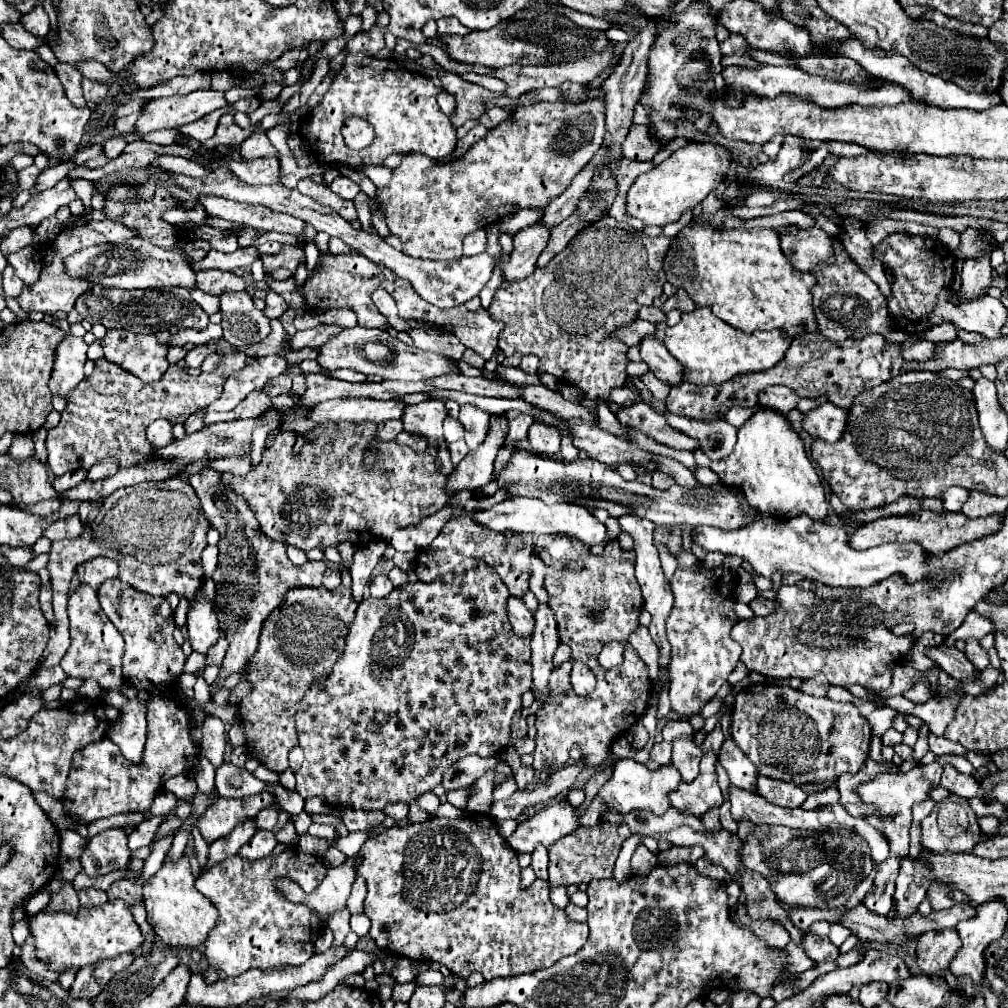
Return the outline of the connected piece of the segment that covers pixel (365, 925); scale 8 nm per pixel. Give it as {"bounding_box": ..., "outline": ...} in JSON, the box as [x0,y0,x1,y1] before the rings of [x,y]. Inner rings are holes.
{"bounding_box":[350,912,370,936],"outline":[[[362,912],[362,914],[352,914],[350,918],[350,928],[352,932],[356,932],[358,936],[366,936],[370,930],[370,918]]]}

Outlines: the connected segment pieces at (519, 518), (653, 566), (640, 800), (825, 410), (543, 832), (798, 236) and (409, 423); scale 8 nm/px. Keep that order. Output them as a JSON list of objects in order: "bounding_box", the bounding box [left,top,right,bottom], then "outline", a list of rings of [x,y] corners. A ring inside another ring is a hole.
[{"bounding_box":[474,498,614,546],"outline":[[[506,498],[504,502],[478,512],[474,518],[478,518],[478,522],[482,522],[488,528],[494,528],[498,532],[502,530],[514,530],[514,532],[526,532],[526,534],[570,534],[578,540],[582,540],[584,544],[592,546],[592,544],[610,544],[614,542],[614,538],[608,538],[608,530],[606,526],[592,514],[590,508],[582,506],[582,504],[572,504],[572,502],[560,502],[560,504],[544,504],[538,498]]]},{"bounding_box":[618,516,674,670],"outline":[[[622,516],[618,518],[618,524],[620,524],[620,530],[630,534],[632,540],[634,540],[634,552],[636,552],[636,578],[638,578],[638,584],[642,588],[642,596],[644,596],[644,608],[652,614],[652,622],[648,626],[654,642],[658,644],[660,648],[660,670],[668,668],[668,662],[670,662],[670,644],[666,642],[666,630],[664,630],[664,622],[672,610],[672,602],[674,602],[674,596],[672,596],[672,590],[668,588],[666,580],[664,580],[664,574],[662,574],[662,566],[660,566],[660,556],[658,556],[658,548],[654,546],[654,524],[646,518],[640,518],[640,516]],[[630,518],[634,518],[636,526],[640,524],[640,528],[622,528],[624,524],[622,522],[628,522],[626,526],[630,526]]]},{"bounding_box":[580,758,680,827],"outline":[[[620,758],[612,768],[610,780],[600,788],[598,798],[592,802],[592,806],[588,806],[588,810],[580,817],[580,827],[595,826],[598,822],[598,814],[600,814],[598,810],[602,810],[604,804],[608,804],[612,810],[618,810],[622,814],[632,812],[636,808],[638,810],[650,810],[654,814],[664,814],[664,810],[670,808],[668,792],[676,790],[678,782],[680,782],[680,774],[672,766],[662,766],[658,770],[650,770],[632,758]]]},{"bounding_box":[804,402,850,444],"outline":[[[826,402],[820,408],[806,414],[804,430],[812,438],[820,438],[828,444],[836,444],[846,432],[848,412],[850,412],[848,408],[840,408],[840,406],[834,406],[832,402]]]},{"bounding_box":[510,802,578,852],"outline":[[[556,802],[520,822],[516,832],[510,836],[510,846],[516,852],[532,852],[536,844],[550,846],[558,838],[572,834],[578,828],[578,814],[568,802]]]},{"bounding_box":[780,228,834,272],"outline":[[[792,228],[786,234],[780,234],[780,246],[786,258],[796,270],[810,272],[818,270],[820,264],[834,264],[834,246],[832,238],[820,228]]]},{"bounding_box":[402,400,448,448],"outline":[[[424,400],[420,404],[408,406],[402,416],[404,432],[416,438],[426,438],[428,444],[434,444],[436,448],[440,448],[438,434],[442,432],[442,422],[446,416],[448,416],[448,410],[440,400]]]}]

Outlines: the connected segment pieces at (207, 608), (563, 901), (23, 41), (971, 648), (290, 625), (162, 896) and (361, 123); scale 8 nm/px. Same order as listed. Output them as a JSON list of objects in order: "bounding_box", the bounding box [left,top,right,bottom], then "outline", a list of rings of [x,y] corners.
[{"bounding_box":[186,588,220,654],"outline":[[[204,588],[196,592],[192,606],[188,608],[186,628],[188,628],[188,638],[190,638],[192,648],[202,654],[206,654],[206,650],[212,644],[216,644],[216,640],[220,638],[218,618],[214,614],[212,602],[204,596]]]},{"bounding_box":[550,888,570,908],"outline":[[[554,888],[554,890],[550,890],[550,900],[552,900],[552,904],[556,906],[556,908],[566,908],[568,906],[568,902],[570,902],[570,898],[568,898],[568,894],[566,894],[566,888]]]},{"bounding_box":[2,24,46,50],"outline":[[[22,24],[2,26],[2,34],[6,34],[6,40],[10,42],[10,46],[14,46],[18,50],[36,50],[38,46],[46,44],[44,38],[38,38],[38,36],[30,34],[28,30],[24,30]]]},{"bounding_box":[966,638,990,670],"outline":[[[970,638],[970,640],[966,640],[966,656],[970,658],[970,662],[978,668],[978,670],[984,670],[984,668],[988,668],[990,666],[990,660],[988,660],[988,654],[986,654],[986,650],[978,644],[978,640],[976,638]]]},{"bounding_box":[240,588,356,772],"outline":[[[296,588],[290,590],[286,600],[280,608],[276,608],[264,622],[260,648],[254,658],[248,662],[248,680],[252,682],[254,690],[252,694],[244,696],[240,702],[240,722],[244,724],[246,734],[246,746],[250,756],[254,756],[260,764],[264,764],[270,770],[284,772],[288,768],[288,752],[298,744],[296,736],[296,724],[294,714],[306,696],[310,684],[320,682],[322,678],[328,678],[330,668],[342,656],[342,650],[346,648],[346,636],[350,630],[350,624],[356,616],[356,602],[348,588],[336,588],[336,590],[324,590],[324,588]]]},{"bounding_box":[144,858,218,948],"outline":[[[182,858],[178,862],[164,862],[144,886],[144,906],[148,920],[154,926],[160,942],[168,948],[198,948],[206,942],[208,932],[218,922],[216,906],[196,890],[194,882],[196,878],[190,870],[190,864],[186,858]]]},{"bounding_box":[342,118,374,148],"outline":[[[348,118],[342,126],[342,136],[350,148],[366,148],[372,142],[374,132],[370,130],[370,124],[366,120]]]}]

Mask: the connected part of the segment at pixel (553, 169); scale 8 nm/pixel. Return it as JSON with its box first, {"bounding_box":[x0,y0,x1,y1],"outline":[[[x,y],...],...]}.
{"bounding_box":[378,100,604,260],"outline":[[[588,100],[580,104],[570,102],[540,102],[518,108],[512,116],[488,130],[486,138],[476,142],[462,158],[452,162],[434,162],[422,154],[406,154],[402,164],[394,170],[394,176],[386,188],[378,190],[380,208],[386,214],[386,222],[392,234],[402,242],[402,250],[420,260],[456,260],[462,256],[464,238],[484,228],[486,222],[494,222],[506,212],[522,210],[526,206],[544,208],[550,200],[566,190],[572,178],[590,162],[600,148],[604,128],[604,102]]]}

